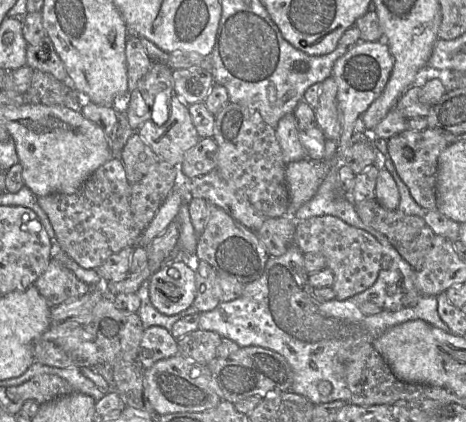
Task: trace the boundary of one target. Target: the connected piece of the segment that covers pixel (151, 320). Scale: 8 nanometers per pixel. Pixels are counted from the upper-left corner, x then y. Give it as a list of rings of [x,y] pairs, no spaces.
[[[150,278],[148,280],[145,280],[136,292],[141,300],[141,304],[139,310],[137,311],[137,314],[142,321],[144,329],[151,326],[161,326],[163,328],[166,328],[170,332],[173,324],[176,321],[185,316],[193,315],[198,312],[198,309],[192,304],[186,310],[175,315],[167,316],[160,313],[150,301],[149,284]]]

